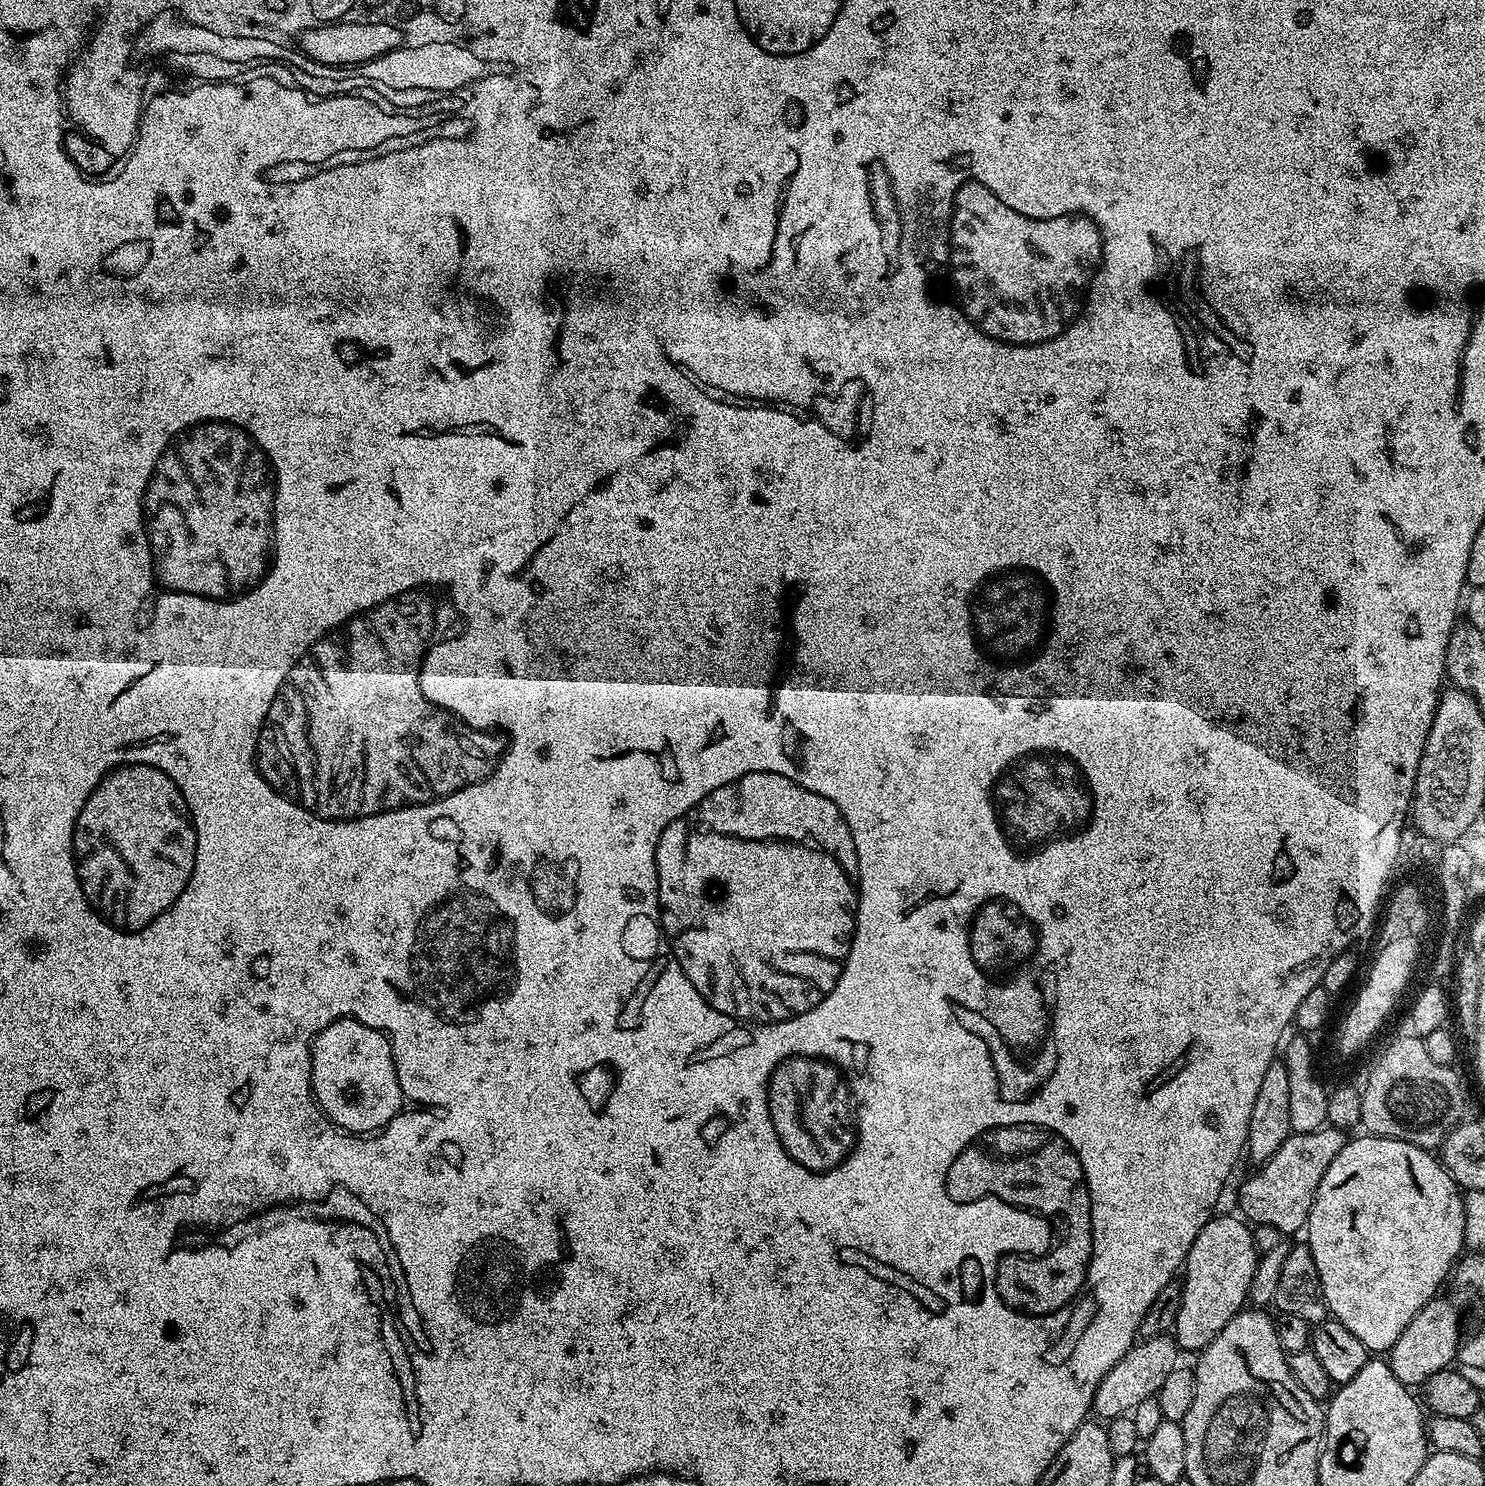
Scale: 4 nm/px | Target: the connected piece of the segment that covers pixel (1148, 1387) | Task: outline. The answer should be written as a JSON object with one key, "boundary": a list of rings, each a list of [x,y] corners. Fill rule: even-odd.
{"boundary":[[[1168,1334],[1150,1336],[1133,1344],[1132,1349],[1114,1366],[1114,1370],[1110,1370],[1106,1378],[1102,1378],[1092,1399],[1091,1411],[1095,1415],[1097,1412],[1101,1416],[1097,1417],[1104,1422],[1131,1414],[1134,1406],[1138,1406],[1138,1402],[1156,1395],[1162,1382],[1166,1382],[1170,1370],[1178,1367],[1176,1352],[1178,1353],[1178,1345],[1175,1339]]]}

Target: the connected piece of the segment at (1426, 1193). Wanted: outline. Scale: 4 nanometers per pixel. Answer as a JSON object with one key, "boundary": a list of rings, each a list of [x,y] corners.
{"boundary":[[[1360,1134],[1357,1140],[1349,1139],[1345,1143],[1344,1149],[1334,1158],[1334,1162],[1330,1162],[1326,1174],[1322,1174],[1322,1182],[1318,1182],[1316,1197],[1308,1215],[1306,1243],[1308,1249],[1312,1251],[1314,1266],[1318,1266],[1318,1274],[1331,1319],[1340,1320],[1342,1326],[1346,1326],[1346,1330],[1350,1330],[1350,1334],[1354,1334],[1354,1338],[1358,1338],[1358,1342],[1362,1342],[1362,1346],[1368,1348],[1369,1353],[1387,1353],[1388,1349],[1394,1346],[1394,1342],[1398,1342],[1398,1334],[1402,1334],[1402,1330],[1406,1330],[1406,1326],[1410,1326],[1410,1318],[1414,1318],[1414,1314],[1418,1314],[1418,1310],[1422,1310],[1422,1306],[1437,1299],[1439,1292],[1436,1291],[1443,1286],[1447,1276],[1449,1279],[1454,1265],[1461,1259],[1466,1248],[1464,1243],[1464,1227],[1466,1226],[1464,1198],[1465,1193],[1454,1182],[1454,1178],[1444,1168],[1443,1163],[1429,1149],[1419,1148],[1410,1142],[1402,1142],[1385,1136]]]}

